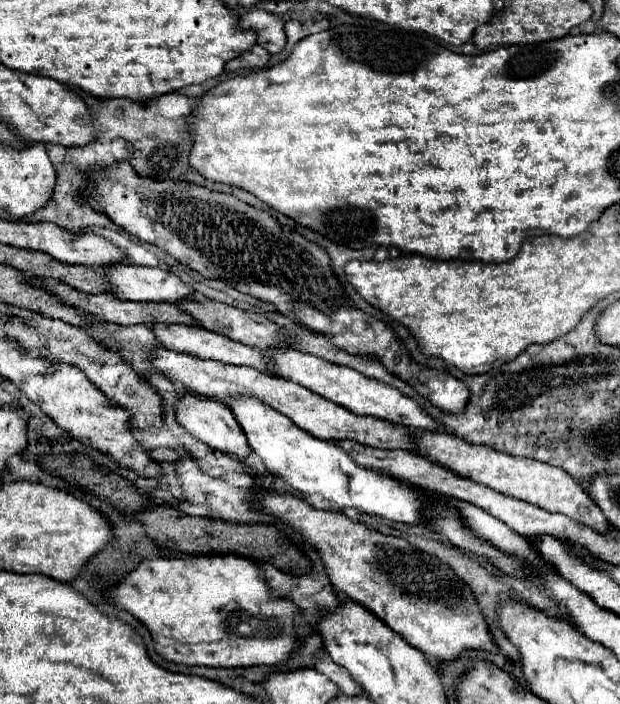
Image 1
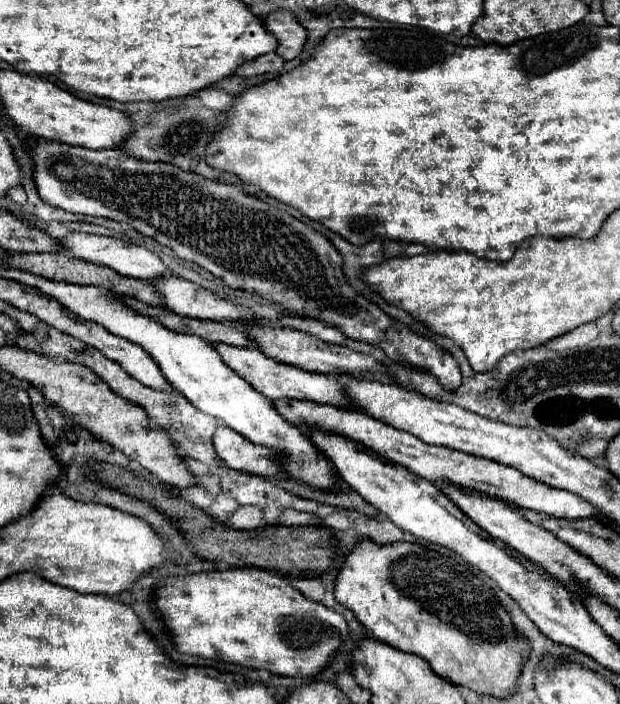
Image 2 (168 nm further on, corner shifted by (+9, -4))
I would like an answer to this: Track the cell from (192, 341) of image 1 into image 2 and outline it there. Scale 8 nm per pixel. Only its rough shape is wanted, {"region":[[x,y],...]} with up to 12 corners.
{"region":[[217,345],[221,359],[271,401],[355,409],[335,377]]}

